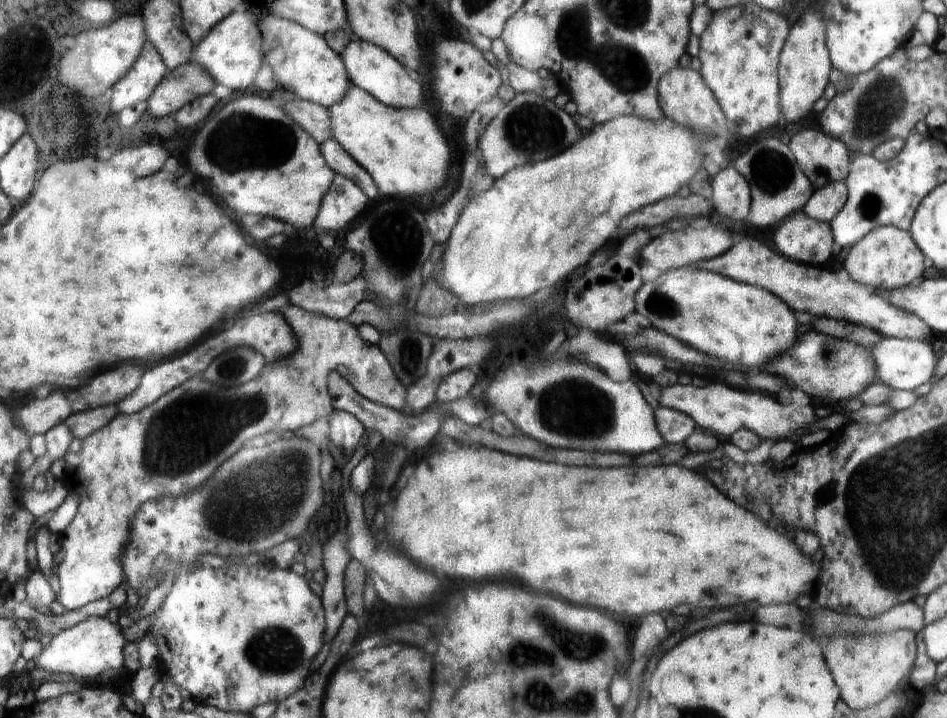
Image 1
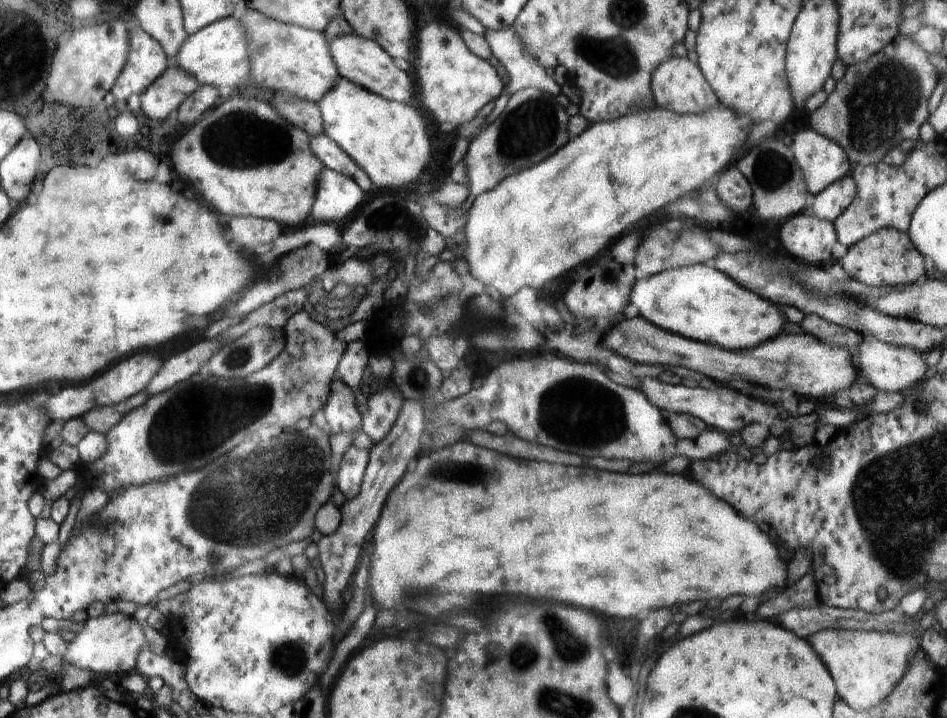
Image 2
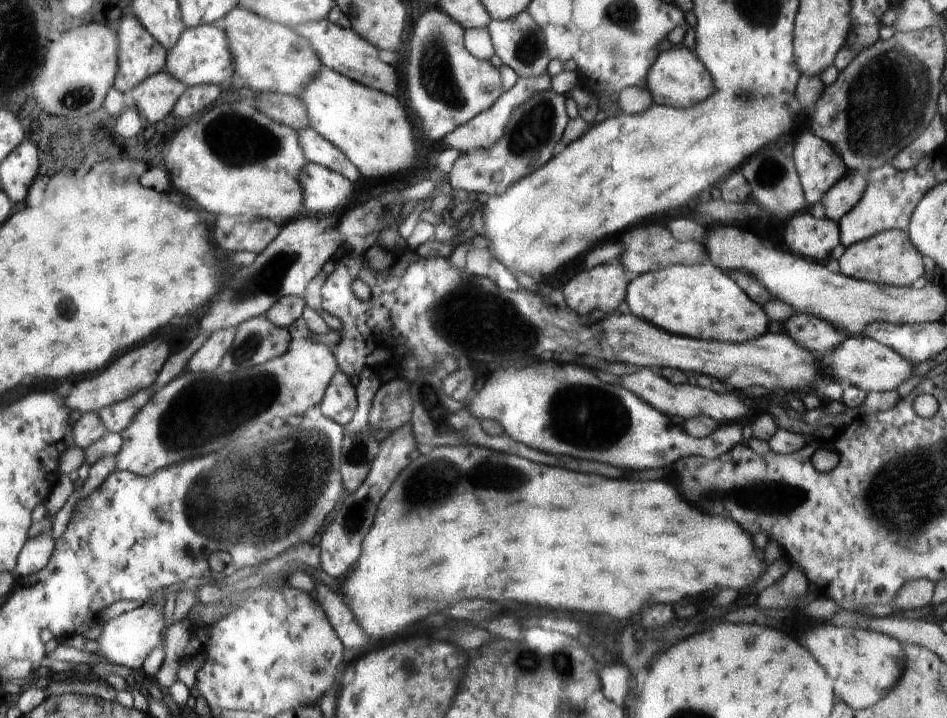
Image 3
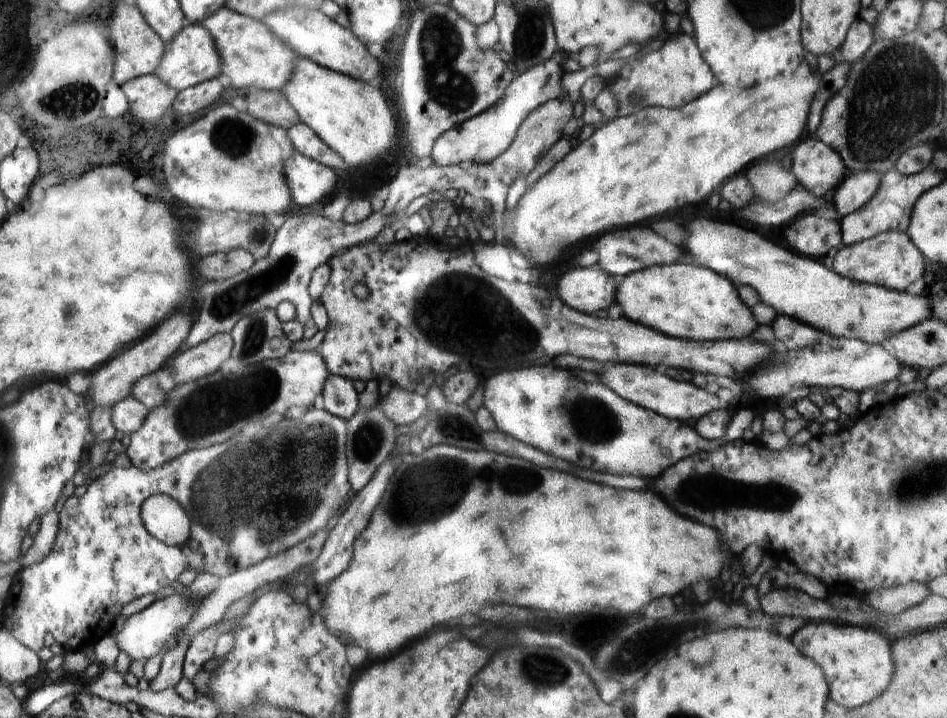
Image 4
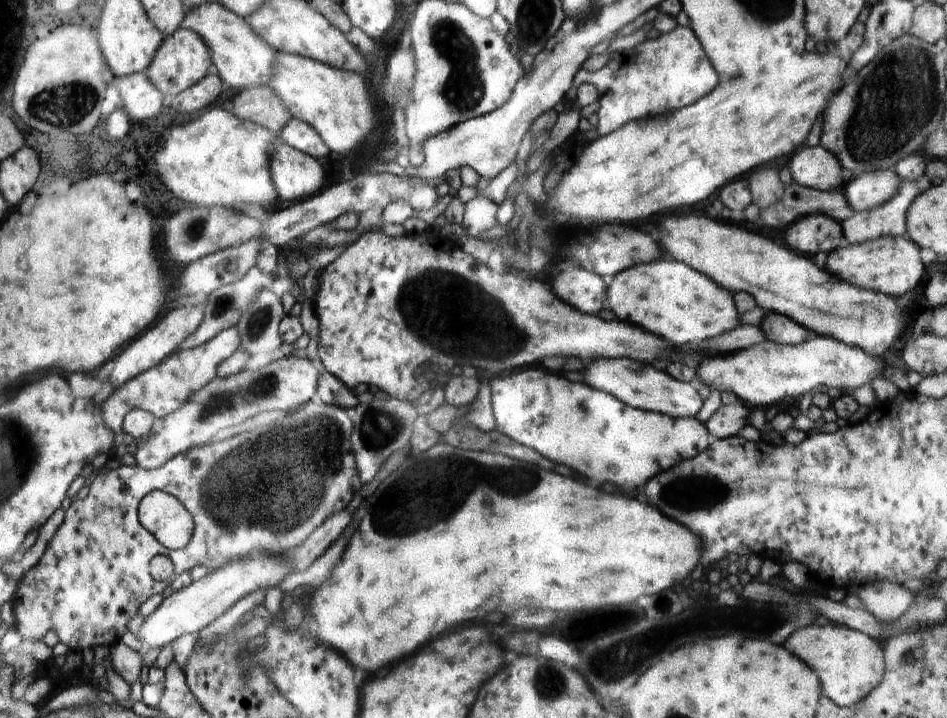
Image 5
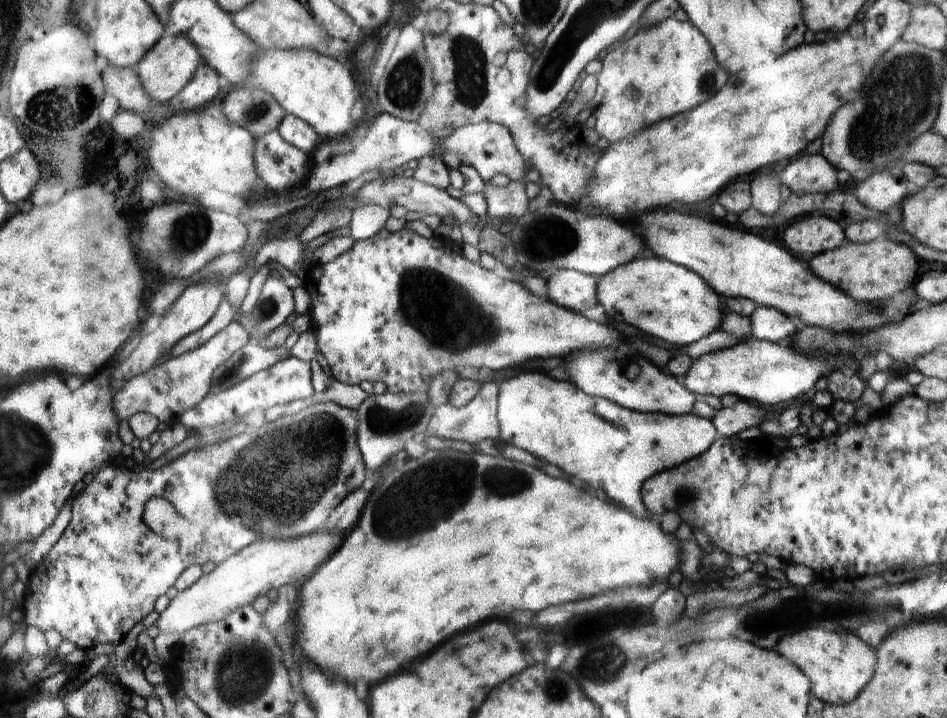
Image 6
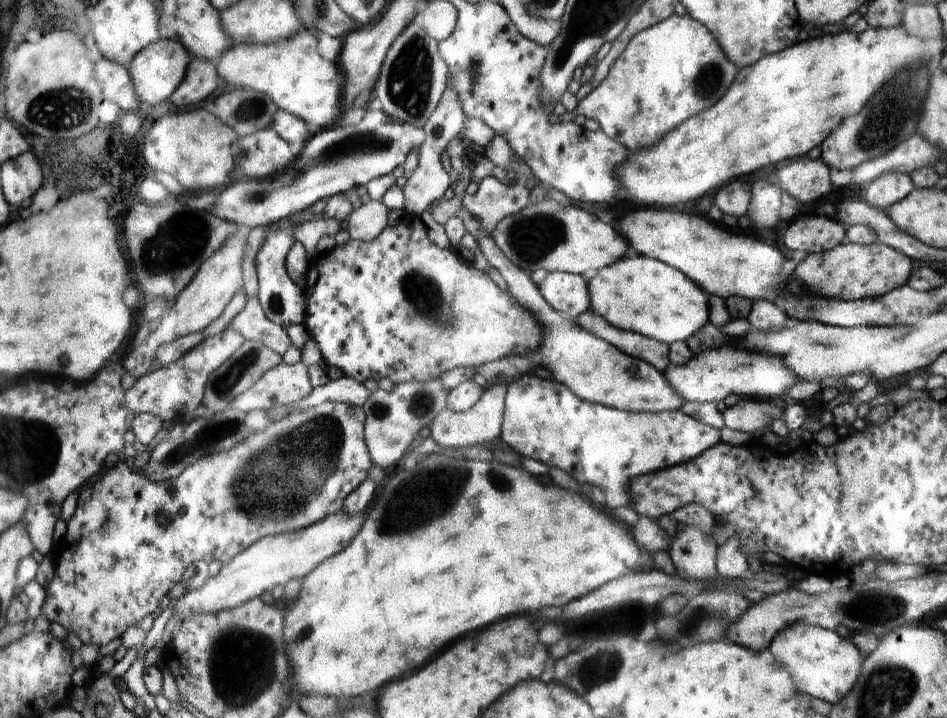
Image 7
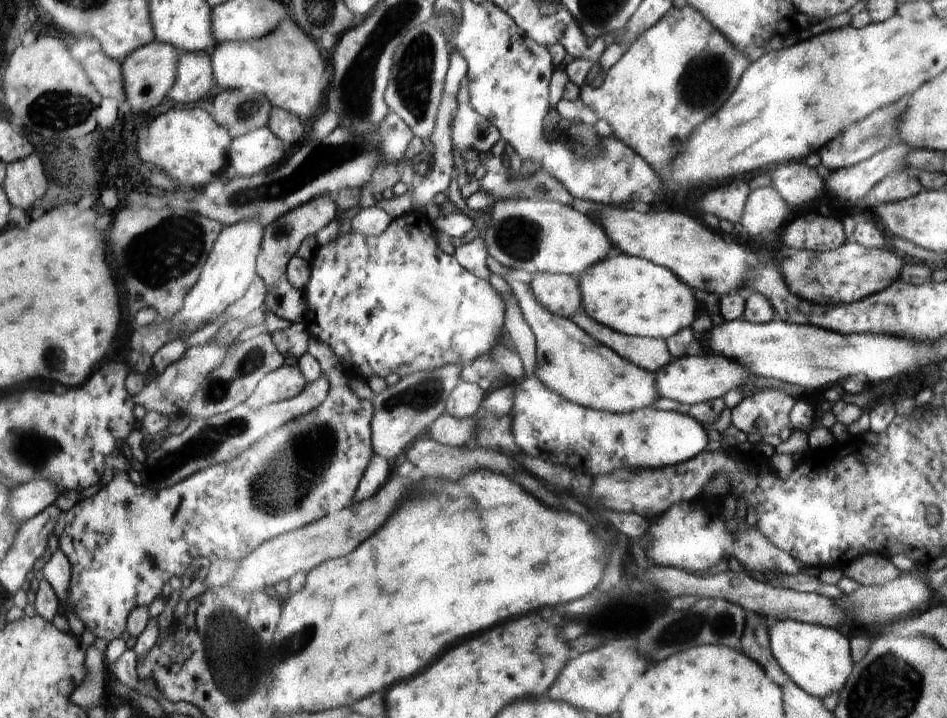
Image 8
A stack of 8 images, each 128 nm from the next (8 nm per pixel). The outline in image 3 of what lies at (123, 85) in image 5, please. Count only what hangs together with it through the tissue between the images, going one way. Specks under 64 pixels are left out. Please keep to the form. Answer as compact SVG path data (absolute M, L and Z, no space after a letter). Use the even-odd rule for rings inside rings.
M164 70L146 79L132 92L138 110L150 122L162 122L175 112L176 105L189 85L178 80L170 71Z

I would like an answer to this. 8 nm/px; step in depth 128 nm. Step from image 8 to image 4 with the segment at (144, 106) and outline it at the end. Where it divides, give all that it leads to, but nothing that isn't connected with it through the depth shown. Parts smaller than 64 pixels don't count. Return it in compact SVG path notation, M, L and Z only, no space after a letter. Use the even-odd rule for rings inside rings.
M190 22L176 38L168 44L168 49L156 74L166 83L186 91L187 88L223 78L223 60L215 41L215 36L202 23Z

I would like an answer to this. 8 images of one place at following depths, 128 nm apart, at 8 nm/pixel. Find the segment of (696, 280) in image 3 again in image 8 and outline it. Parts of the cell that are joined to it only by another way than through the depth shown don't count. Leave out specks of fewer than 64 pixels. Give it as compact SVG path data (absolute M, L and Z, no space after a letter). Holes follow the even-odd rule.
M614 248L578 277L585 313L601 325L615 331L666 340L680 328L690 326L696 312L696 300L688 286L652 261L630 256Z

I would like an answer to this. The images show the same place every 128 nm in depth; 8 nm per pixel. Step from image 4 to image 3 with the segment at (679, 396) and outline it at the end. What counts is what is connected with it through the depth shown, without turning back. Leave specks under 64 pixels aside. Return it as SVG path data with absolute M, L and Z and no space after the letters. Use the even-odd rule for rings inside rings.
M640 368L638 372L630 372L628 376L620 378L620 384L624 384L624 388L628 388L630 392L636 392L646 404L652 404L656 410L668 414L668 416L680 416L680 418L692 418L700 416L712 417L720 424L730 424L739 422L749 411L754 411L754 408L746 408L744 402L736 396L736 391L731 390L724 394L717 393L714 389L700 387L700 385L672 384L668 380L664 380L662 376L652 374L650 368Z

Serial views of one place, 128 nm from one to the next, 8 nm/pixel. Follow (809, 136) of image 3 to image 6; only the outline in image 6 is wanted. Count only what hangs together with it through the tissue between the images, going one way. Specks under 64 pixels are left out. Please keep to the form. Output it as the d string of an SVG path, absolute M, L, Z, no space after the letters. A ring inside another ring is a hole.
M800 156L800 160L791 160L780 173L786 189L798 196L829 193L836 188L836 170L825 156Z

